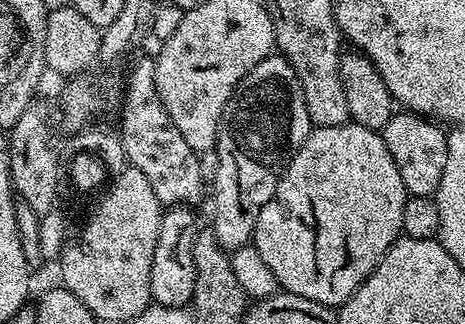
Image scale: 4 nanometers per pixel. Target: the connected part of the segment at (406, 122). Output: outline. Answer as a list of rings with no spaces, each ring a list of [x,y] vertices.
[[[398,110],[392,118],[388,118],[380,135],[384,146],[388,146],[388,154],[392,154],[392,162],[396,162],[396,170],[400,170],[400,182],[404,182],[407,193],[412,196],[434,196],[440,186],[440,178],[444,178],[444,166],[448,163],[447,129],[441,123],[419,116],[416,112]]]

